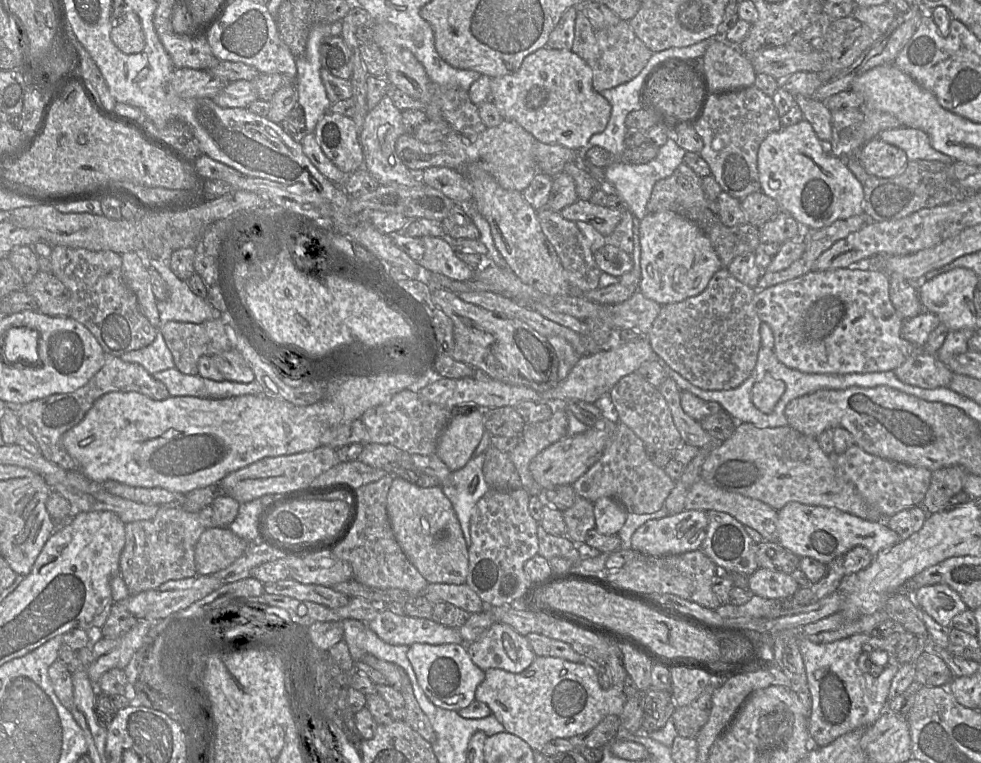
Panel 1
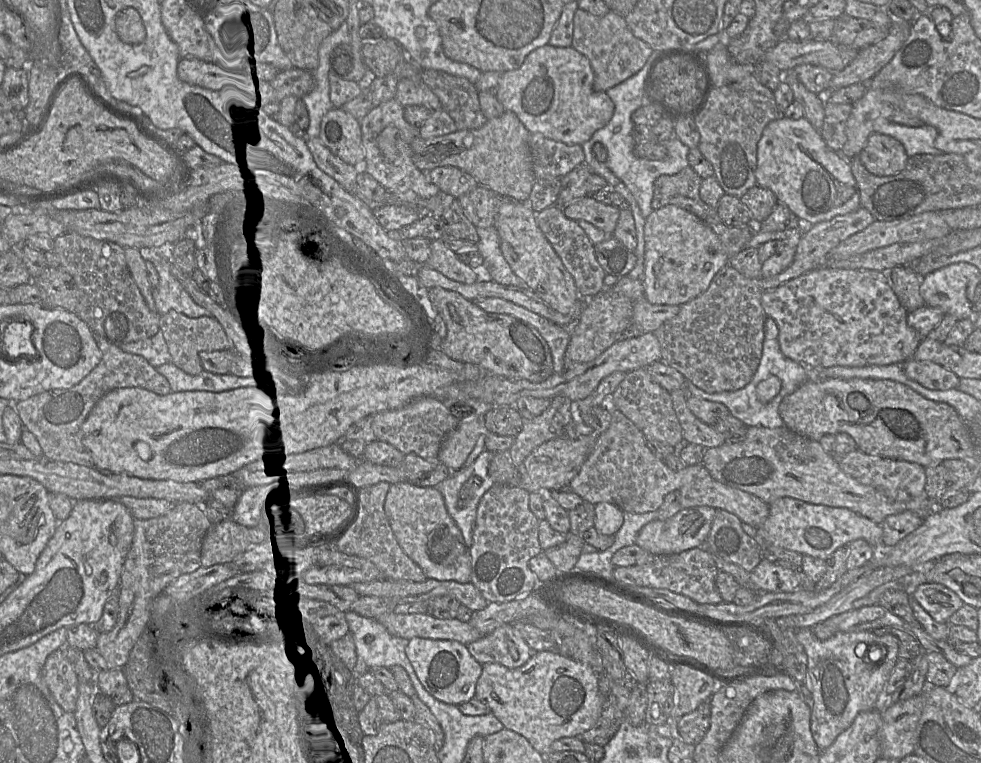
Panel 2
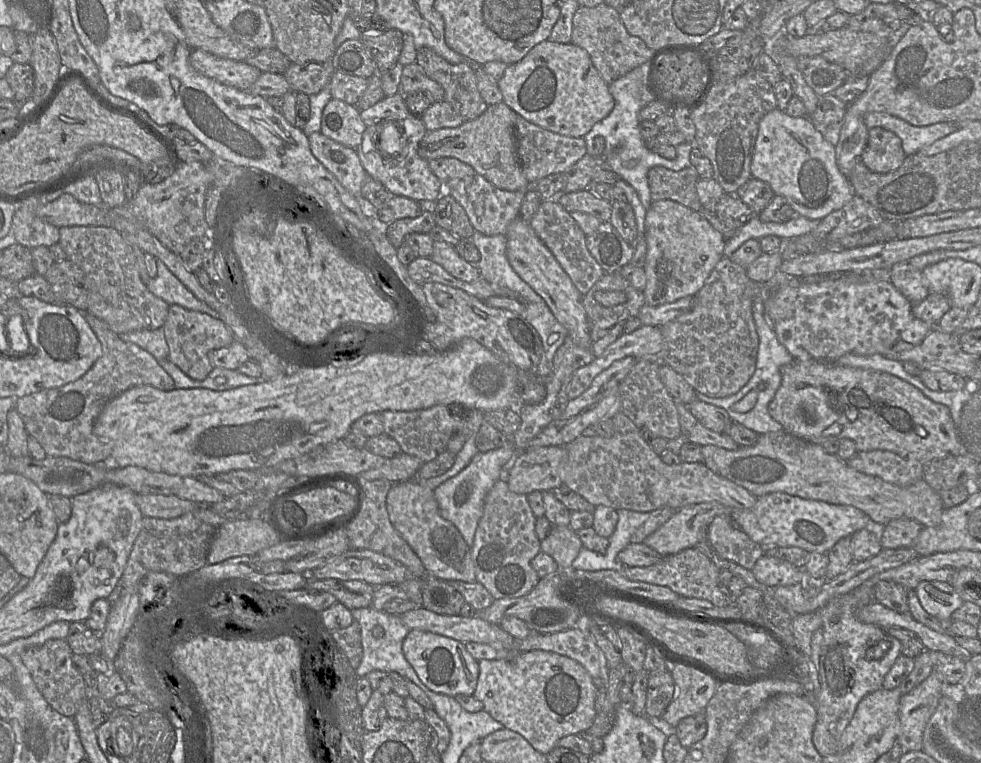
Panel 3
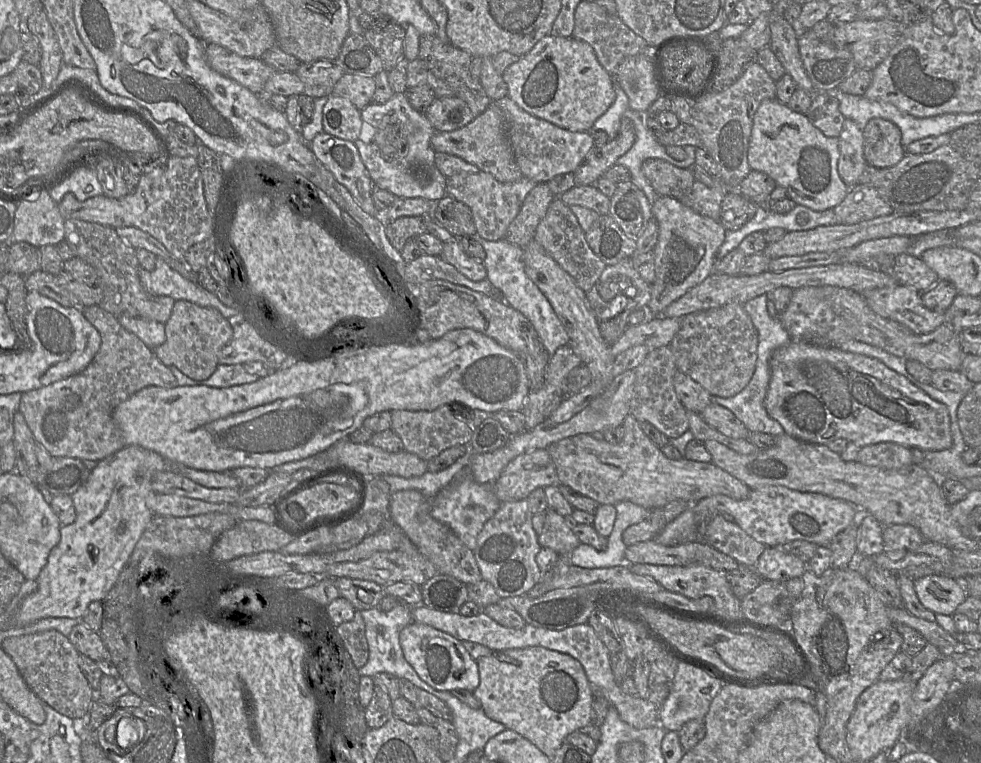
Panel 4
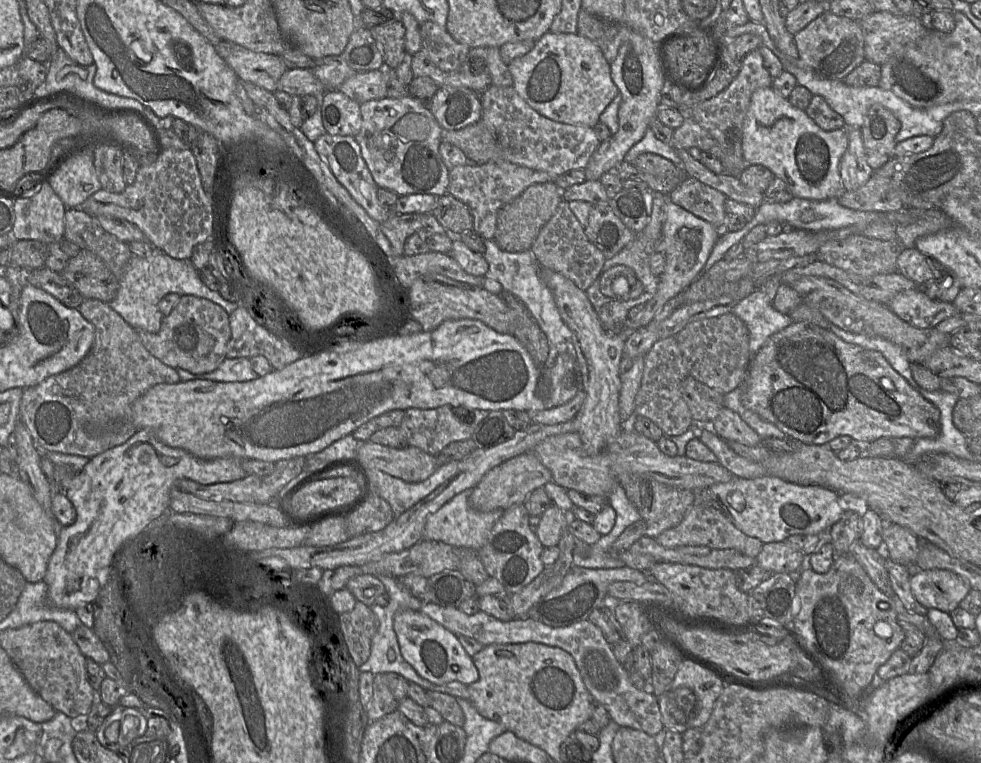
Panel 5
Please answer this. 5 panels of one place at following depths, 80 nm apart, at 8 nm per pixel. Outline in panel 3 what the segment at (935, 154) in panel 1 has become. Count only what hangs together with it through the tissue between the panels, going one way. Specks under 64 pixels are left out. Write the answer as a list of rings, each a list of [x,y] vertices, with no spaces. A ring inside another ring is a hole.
[[[870,112],[864,118],[868,129],[881,127],[895,133],[902,141],[905,155],[916,154],[955,130],[955,123],[938,122],[927,126],[914,126],[885,112]]]

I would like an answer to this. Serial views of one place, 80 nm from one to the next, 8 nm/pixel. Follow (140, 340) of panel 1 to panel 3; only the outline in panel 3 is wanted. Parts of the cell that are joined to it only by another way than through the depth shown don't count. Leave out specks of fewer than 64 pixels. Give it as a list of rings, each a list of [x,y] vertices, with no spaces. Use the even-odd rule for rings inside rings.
[[[66,226],[60,228],[59,232],[58,243],[66,253],[67,260],[76,264],[85,274],[88,313],[106,322],[119,335],[136,330],[154,330],[163,327],[170,305],[152,294],[143,283],[137,269],[133,246],[119,231],[103,226]]]

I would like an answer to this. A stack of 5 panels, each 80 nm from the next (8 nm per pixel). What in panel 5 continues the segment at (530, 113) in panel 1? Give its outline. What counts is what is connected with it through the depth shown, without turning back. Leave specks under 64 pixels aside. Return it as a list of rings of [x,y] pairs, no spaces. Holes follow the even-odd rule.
[[[546,32],[525,55],[508,64],[517,94],[539,114],[560,123],[593,128],[618,94],[600,48],[578,33]]]

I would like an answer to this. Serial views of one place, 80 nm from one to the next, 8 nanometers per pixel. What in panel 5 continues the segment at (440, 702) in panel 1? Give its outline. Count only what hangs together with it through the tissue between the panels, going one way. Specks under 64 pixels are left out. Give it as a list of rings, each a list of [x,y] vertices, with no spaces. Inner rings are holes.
[[[400,610],[393,620],[399,648],[404,660],[424,679],[436,685],[458,681],[470,685],[479,679],[471,656],[457,636],[421,611]]]

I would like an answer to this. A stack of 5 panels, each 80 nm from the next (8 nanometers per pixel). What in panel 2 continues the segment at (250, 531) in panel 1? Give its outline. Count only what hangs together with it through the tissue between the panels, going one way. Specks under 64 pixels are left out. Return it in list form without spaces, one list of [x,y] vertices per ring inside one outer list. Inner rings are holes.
[[[254,486],[240,492],[231,519],[246,527],[260,527],[265,504],[281,495],[290,486]]]

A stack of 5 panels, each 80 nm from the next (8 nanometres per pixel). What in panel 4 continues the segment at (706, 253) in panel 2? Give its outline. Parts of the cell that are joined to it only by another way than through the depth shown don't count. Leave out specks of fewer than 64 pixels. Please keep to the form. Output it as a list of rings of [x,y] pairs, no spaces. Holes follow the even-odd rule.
[[[658,196],[651,211],[658,223],[659,233],[653,249],[655,279],[651,284],[647,308],[656,317],[715,270],[716,253],[724,242],[726,230],[719,221],[695,212],[670,196]]]

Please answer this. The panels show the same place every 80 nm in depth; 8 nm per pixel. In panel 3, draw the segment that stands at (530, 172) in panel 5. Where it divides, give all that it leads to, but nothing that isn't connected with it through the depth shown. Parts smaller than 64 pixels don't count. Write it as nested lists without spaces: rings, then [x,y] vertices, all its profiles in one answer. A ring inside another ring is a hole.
[[[475,174],[445,184],[445,192],[464,208],[473,228],[486,235],[505,234],[508,226],[520,216],[526,191],[506,191],[497,188],[482,175]]]

